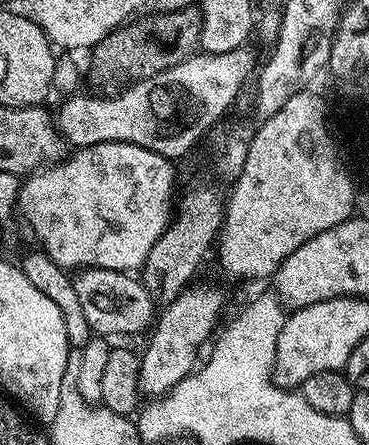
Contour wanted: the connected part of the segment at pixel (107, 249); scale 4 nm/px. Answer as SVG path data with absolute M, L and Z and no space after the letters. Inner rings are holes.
M109 141L99 145L84 145L75 148L73 152L37 171L31 172L27 181L23 180L18 186L18 204L16 206L20 217L30 224L34 237L39 241L41 252L46 253L57 263L61 269L67 271L81 271L84 269L107 269L108 271L120 271L130 273L141 270L143 263L148 259L148 251L152 251L152 243L164 235L164 231L170 226L172 210L176 205L176 193L174 197L174 165L171 158L160 155L156 151L148 151L139 145L124 143L123 141Z

